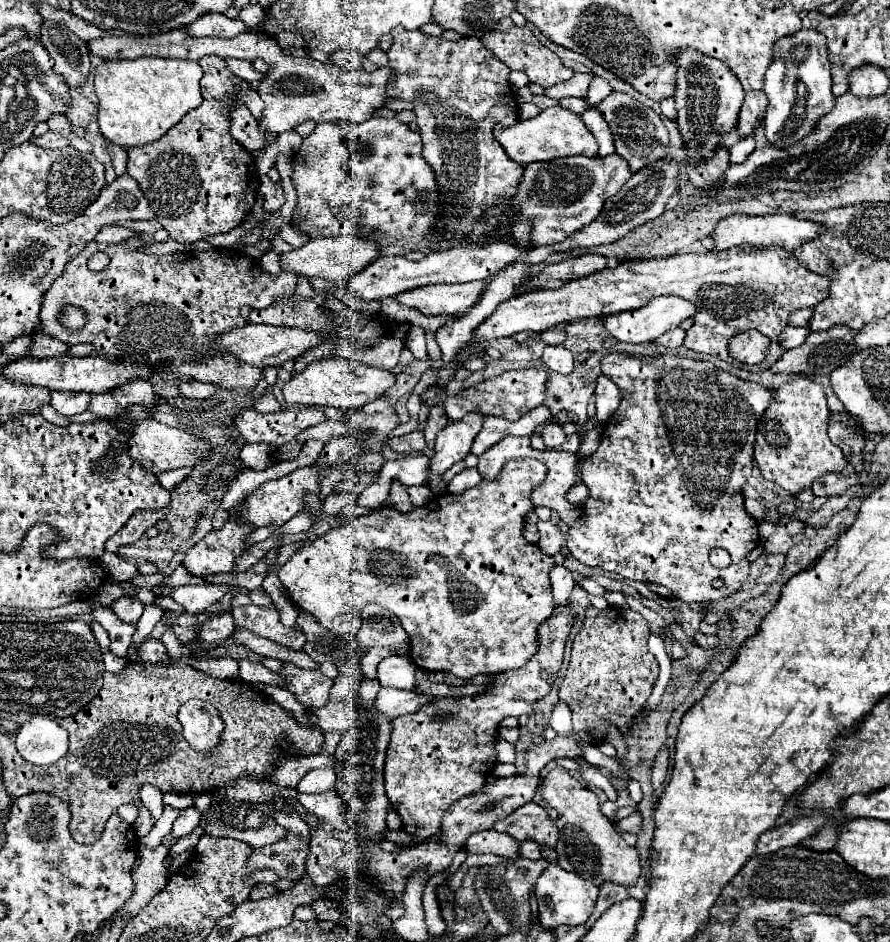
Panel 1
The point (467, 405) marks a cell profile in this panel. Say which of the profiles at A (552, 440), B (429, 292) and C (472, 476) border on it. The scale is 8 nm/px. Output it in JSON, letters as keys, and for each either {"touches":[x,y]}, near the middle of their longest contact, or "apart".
{"A":"apart","B":"apart","C":"apart"}

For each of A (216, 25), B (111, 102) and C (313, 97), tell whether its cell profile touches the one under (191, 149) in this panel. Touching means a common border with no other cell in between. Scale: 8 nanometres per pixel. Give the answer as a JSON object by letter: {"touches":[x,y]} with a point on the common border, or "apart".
{"A":"apart","B":{"touches":[183,117]},"C":{"touches":[212,54]}}

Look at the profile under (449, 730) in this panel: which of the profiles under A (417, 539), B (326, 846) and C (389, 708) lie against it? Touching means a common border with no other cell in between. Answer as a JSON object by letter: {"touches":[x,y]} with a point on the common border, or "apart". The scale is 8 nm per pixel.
{"A":{"touches":[535,651]},"B":{"touches":[445,813]},"C":{"touches":[413,711]}}

